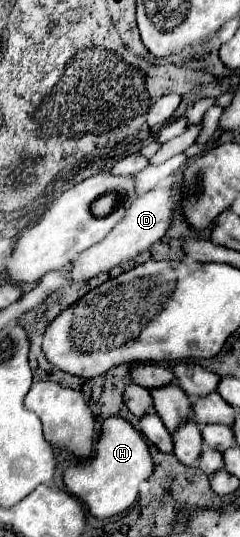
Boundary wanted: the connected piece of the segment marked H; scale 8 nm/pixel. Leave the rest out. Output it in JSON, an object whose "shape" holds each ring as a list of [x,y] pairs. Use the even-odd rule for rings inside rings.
{"shape":[[[108,417],[102,423],[102,433],[98,437],[94,457],[90,461],[68,467],[64,473],[64,483],[68,487],[68,493],[78,497],[94,517],[106,519],[126,511],[136,501],[138,485],[148,479],[152,471],[154,461],[144,441],[144,435],[136,431],[126,419]]]}

